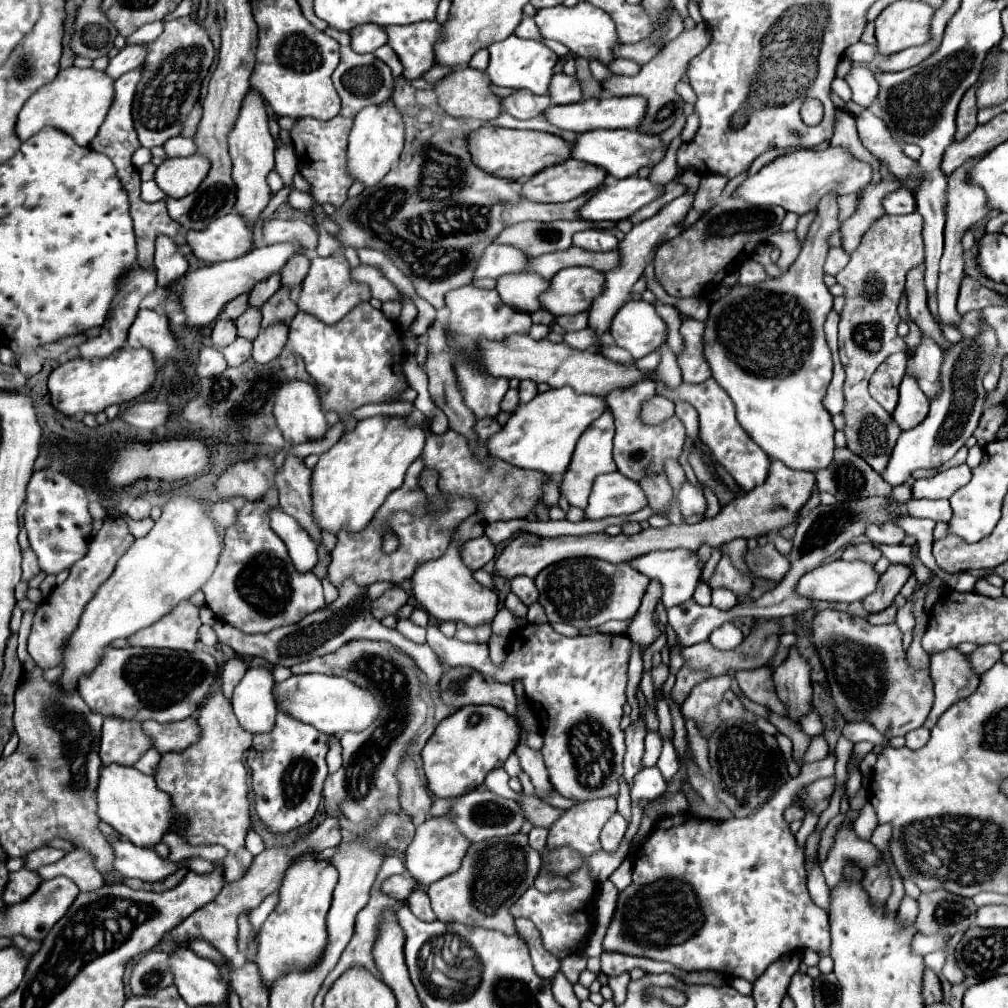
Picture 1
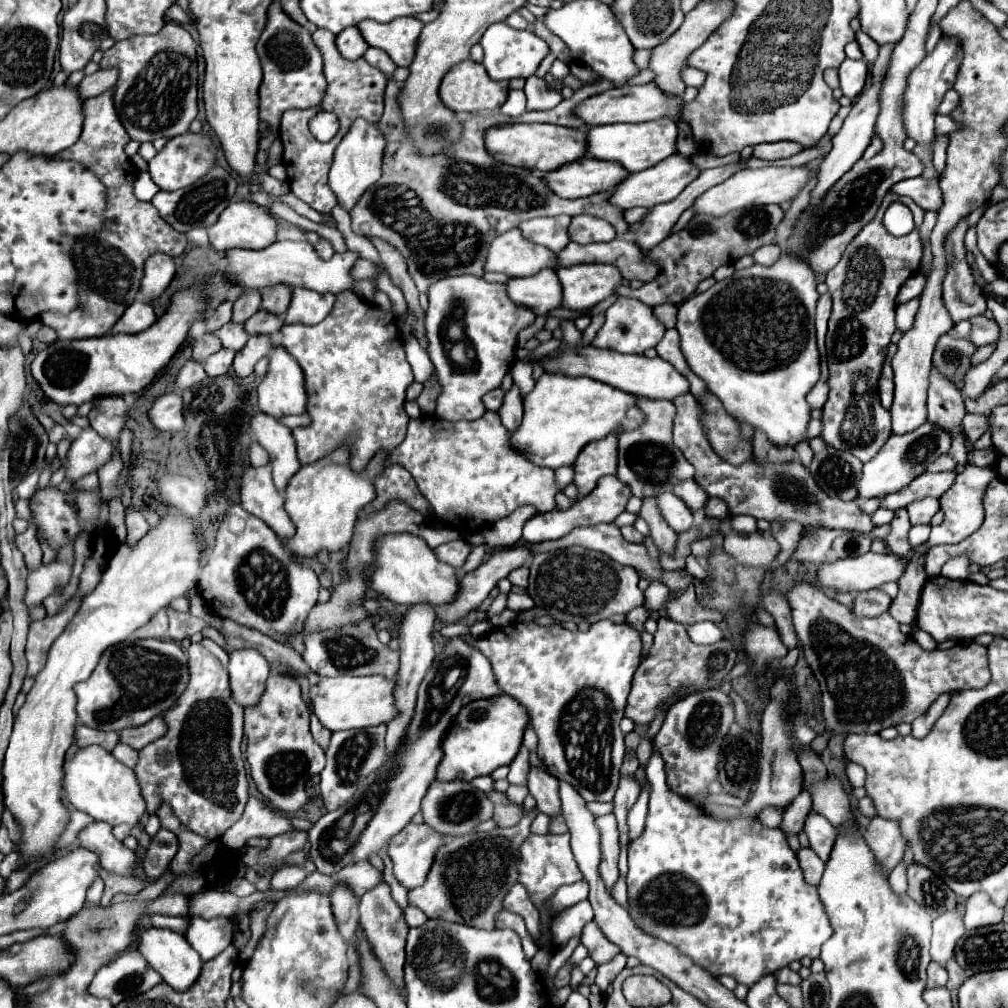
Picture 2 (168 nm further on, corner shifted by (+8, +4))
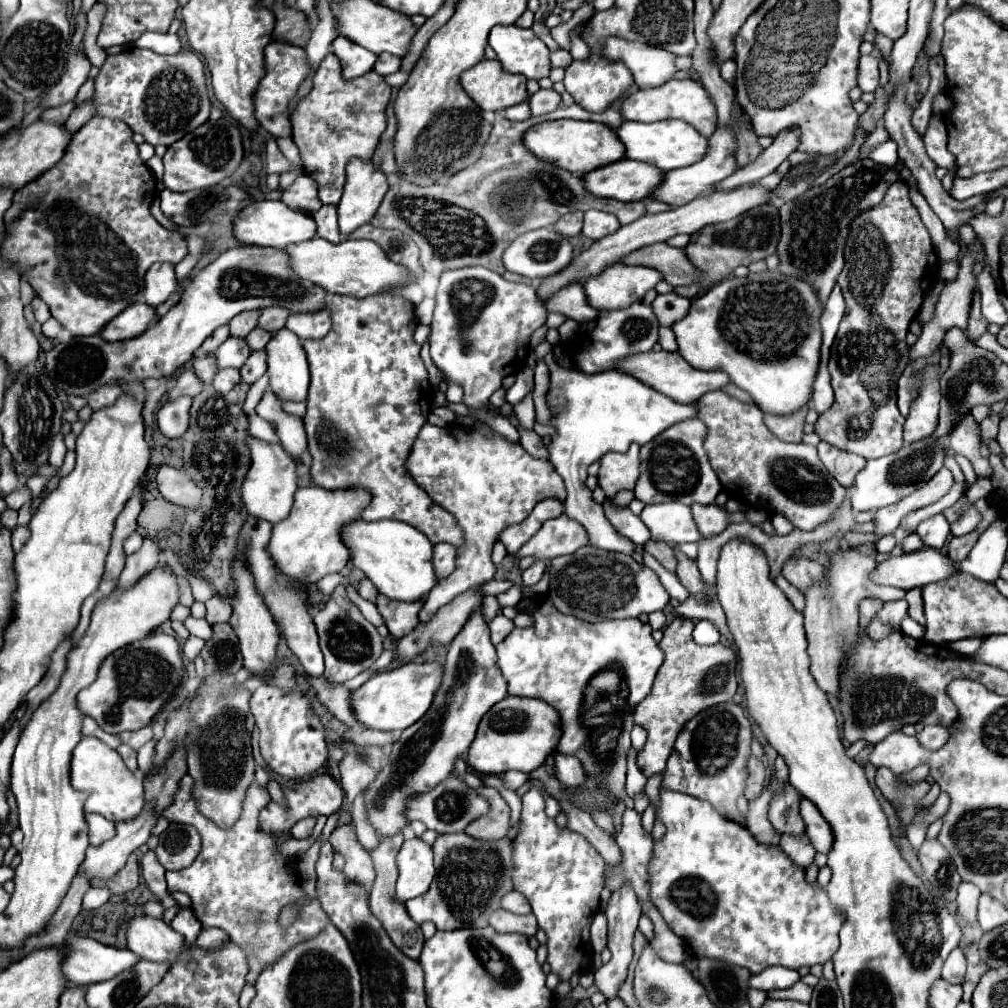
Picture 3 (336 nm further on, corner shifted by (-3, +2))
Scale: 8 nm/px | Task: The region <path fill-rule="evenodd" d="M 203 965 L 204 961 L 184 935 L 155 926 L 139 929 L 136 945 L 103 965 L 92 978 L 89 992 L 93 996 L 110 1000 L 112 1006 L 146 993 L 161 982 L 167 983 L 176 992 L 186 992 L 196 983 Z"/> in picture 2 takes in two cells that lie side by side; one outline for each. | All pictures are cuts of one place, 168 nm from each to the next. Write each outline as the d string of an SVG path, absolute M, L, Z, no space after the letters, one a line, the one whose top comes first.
M155 926L149 929L139 929L135 947L148 961L148 965L162 976L163 982L170 985L171 989L175 989L176 992L186 992L192 988L202 972L204 961L200 955L192 948L184 935L170 929Z
M134 946L98 970L92 978L89 992L110 1000L112 1006L116 1006L124 1000L146 993L161 982L162 976L148 965L148 961Z

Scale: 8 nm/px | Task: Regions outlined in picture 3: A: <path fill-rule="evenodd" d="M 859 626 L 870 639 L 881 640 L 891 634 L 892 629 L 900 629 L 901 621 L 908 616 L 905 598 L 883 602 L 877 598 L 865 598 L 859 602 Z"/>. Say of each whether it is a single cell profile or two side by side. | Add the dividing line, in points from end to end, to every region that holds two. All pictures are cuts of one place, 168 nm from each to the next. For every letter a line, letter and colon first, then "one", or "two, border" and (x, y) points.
A: two, border (884, 602), (873, 617), (863, 631)

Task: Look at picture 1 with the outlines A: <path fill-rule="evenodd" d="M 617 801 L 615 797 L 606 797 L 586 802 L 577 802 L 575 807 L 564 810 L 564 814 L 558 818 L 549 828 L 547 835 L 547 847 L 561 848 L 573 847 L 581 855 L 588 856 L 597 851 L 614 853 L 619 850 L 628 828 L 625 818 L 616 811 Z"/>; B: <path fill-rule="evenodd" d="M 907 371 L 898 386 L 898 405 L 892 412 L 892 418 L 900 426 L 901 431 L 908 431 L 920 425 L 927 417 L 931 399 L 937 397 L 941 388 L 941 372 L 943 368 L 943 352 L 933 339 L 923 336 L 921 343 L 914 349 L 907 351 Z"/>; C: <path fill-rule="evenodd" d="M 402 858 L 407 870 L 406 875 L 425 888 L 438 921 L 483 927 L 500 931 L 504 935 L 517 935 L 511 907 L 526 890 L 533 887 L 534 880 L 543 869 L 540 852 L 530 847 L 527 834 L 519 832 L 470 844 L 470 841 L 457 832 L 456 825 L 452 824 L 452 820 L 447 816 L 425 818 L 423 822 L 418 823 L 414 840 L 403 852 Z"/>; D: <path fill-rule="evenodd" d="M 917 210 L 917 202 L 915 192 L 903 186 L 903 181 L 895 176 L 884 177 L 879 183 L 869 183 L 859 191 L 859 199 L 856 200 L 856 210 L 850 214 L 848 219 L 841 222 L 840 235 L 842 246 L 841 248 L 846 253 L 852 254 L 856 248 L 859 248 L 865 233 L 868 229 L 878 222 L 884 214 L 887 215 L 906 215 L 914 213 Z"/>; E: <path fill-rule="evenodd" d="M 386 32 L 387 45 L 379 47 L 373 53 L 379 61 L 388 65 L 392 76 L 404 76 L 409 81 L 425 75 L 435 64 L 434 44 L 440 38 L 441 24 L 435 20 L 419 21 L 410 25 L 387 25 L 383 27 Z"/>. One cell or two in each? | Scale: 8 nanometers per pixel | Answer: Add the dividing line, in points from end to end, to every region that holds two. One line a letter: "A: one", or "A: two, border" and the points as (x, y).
A: two, border (616, 811), (603, 825), (598, 835), (601, 849)
B: two, border (907, 370), (913, 374), (917, 380), (917, 385), (930, 400)
C: two, border (470, 844), (454, 872), (438, 878), (425, 888)
D: two, border (902, 186), (890, 192), (882, 200), (885, 213)
E: two, border (388, 44), (400, 61), (403, 75)

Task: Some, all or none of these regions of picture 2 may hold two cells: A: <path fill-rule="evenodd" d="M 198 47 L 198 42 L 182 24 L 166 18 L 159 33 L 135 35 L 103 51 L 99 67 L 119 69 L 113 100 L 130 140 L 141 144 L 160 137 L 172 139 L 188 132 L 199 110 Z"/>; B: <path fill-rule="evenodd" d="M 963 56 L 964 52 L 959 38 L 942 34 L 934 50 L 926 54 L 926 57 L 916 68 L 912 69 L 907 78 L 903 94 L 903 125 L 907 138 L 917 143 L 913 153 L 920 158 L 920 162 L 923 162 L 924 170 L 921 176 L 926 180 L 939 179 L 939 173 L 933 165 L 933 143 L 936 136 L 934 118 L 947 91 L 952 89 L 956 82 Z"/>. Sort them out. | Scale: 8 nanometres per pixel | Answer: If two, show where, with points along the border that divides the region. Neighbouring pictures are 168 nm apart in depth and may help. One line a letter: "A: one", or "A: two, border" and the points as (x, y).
A: one
B: one

